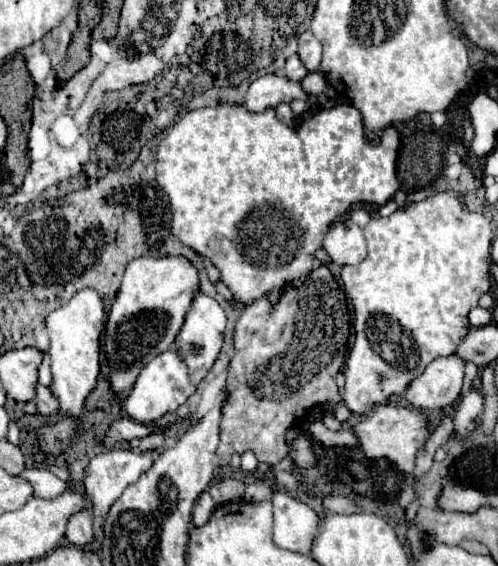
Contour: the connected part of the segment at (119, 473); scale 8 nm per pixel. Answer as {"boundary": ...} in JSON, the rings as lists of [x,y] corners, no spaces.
{"boundary":[[[114,448],[114,450],[106,450],[100,456],[90,460],[90,466],[84,474],[84,486],[86,486],[86,496],[92,502],[92,514],[94,514],[94,528],[96,530],[104,524],[104,518],[106,518],[110,504],[126,490],[126,486],[134,484],[140,478],[140,474],[146,472],[154,464],[156,456],[158,456],[156,450],[136,452],[136,450]]]}

